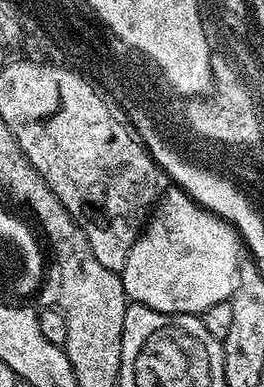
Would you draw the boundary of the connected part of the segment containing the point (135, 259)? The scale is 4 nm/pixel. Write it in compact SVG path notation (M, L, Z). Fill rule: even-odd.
M174 185L168 188L168 191L166 188L160 194L133 249L129 249L129 261L125 261L125 269L121 272L123 288L131 303L140 303L149 309L170 315L202 316L205 309L228 302L237 289L241 258L240 237L231 224L205 210L181 188Z

